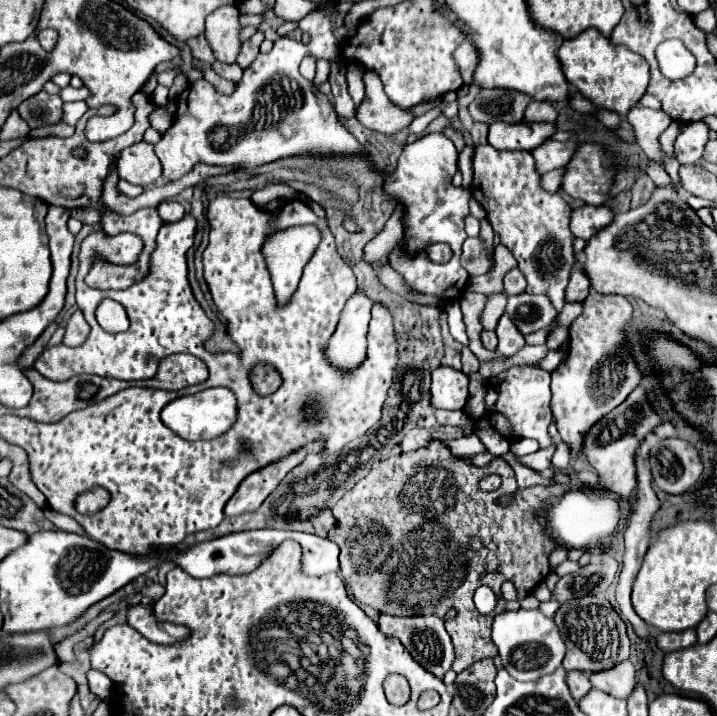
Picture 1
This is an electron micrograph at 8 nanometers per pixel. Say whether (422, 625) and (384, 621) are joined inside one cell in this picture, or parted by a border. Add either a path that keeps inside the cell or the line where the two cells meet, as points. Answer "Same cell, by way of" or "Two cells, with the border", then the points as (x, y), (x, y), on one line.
Same cell, by way of (403, 621)

